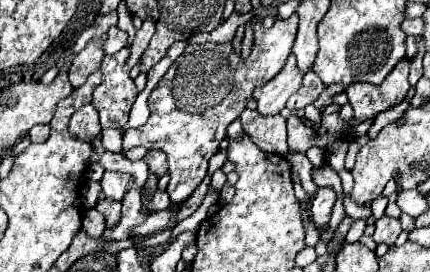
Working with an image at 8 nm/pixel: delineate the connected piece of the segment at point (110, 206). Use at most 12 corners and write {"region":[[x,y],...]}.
{"region":[[99,200],[97,212],[107,218],[107,228],[119,222],[121,202]]}

